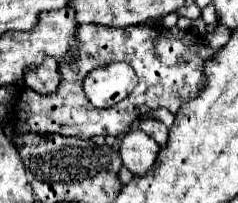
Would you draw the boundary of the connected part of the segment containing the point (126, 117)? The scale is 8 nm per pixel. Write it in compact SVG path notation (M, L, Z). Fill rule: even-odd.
M82 24L76 30L80 40L80 56L72 64L60 64L62 84L60 90L52 96L42 96L24 88L16 102L16 126L18 134L32 132L32 134L60 134L60 136L76 136L76 138L92 138L96 134L102 136L118 136L122 134L134 120L142 118L150 110L164 106L172 114L178 112L180 104L188 100L188 96L196 96L196 88L200 86L200 76L204 76L204 60L212 56L212 48L202 42L202 38L190 30L164 28L164 26L128 26L113 28L96 24ZM110 62L128 62L138 78L138 86L134 92L122 100L120 104L98 110L88 104L82 78L94 70L96 66L110 64Z

